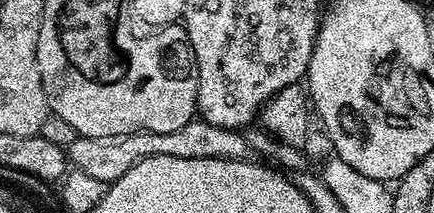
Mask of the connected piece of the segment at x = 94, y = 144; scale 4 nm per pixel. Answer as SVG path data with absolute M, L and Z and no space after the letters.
M193 119L172 133L138 131L136 134L112 134L109 137L79 136L66 152L69 162L77 170L110 184L122 177L132 165L150 156L185 157L188 160L247 159L251 156L252 145L250 147L243 135L239 130L226 130L222 126Z

